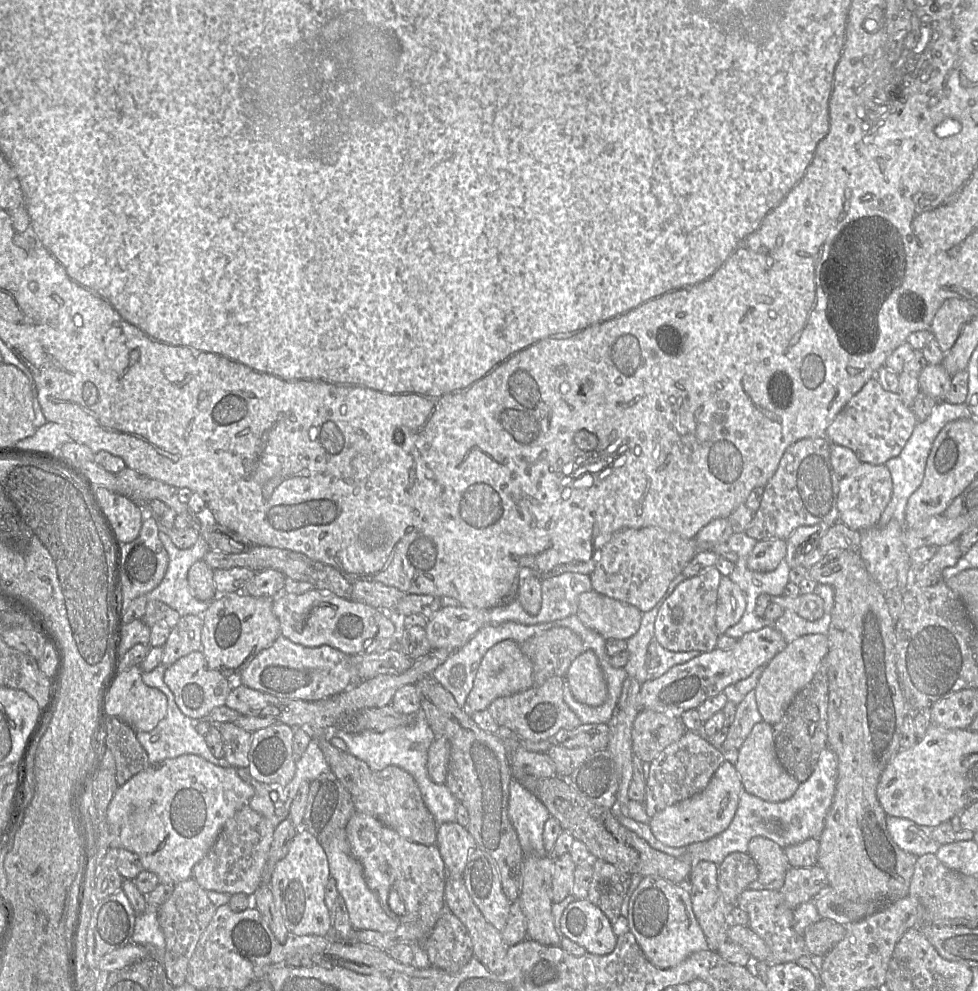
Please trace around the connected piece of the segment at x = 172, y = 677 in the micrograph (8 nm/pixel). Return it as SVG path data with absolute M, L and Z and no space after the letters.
M202 651L191 652L165 669L164 682L173 692L180 710L193 720L207 719L211 711L224 706L234 685L227 676L208 666Z

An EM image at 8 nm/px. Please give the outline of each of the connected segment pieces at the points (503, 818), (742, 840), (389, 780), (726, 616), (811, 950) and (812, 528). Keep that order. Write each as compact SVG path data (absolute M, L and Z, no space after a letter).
M431 676L416 683L420 694L421 713L436 738L444 737L450 743L446 786L469 812L467 830L477 848L487 852L496 861L500 871L502 889L511 903L518 900L522 885L522 866L526 852L520 845L512 825L509 809L509 786L513 780L509 750L497 734L482 730L472 716L459 707L454 697Z
M825 747L818 759L814 771L810 777L801 782L794 795L782 802L768 802L756 797L744 790L740 793L735 815L729 826L720 834L702 841L692 843L684 847L669 847L661 843L653 835L649 824L637 822L615 809L619 822L645 840L652 848L674 857L686 857L692 861L709 861L720 865L723 860L733 852L748 853L750 840L757 836L768 838L777 843L783 849L790 845L801 843L809 838L821 835L825 818L832 804L836 789L838 775L838 760L830 747Z
M324 734L317 737L330 770L350 793L356 811L376 818L411 842L426 846L436 845L438 825L426 807L415 779L409 772L398 766L372 771L364 761L348 751L343 752L333 747Z
M722 575L717 591L715 625L718 635L738 623L746 608L746 598L741 588L729 576Z
M822 918L806 928L803 934L806 950L810 955L824 957L843 939L845 933L844 925L831 919Z
M819 523L800 526L786 539L787 554L785 560L790 568L802 565L806 553L818 548L819 542L831 526Z

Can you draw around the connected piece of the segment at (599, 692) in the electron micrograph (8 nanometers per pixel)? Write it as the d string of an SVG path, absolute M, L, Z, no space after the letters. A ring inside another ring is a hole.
M586 650L572 662L566 682L574 698L583 704L596 707L607 698L607 683L597 656L591 650Z

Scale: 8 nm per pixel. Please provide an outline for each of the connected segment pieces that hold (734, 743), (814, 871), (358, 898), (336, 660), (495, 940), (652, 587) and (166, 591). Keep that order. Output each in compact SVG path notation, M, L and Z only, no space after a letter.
M755 689L750 690L737 705L733 722L728 729L728 735L722 744L726 750L739 750L755 724L763 721L756 703Z
M818 864L812 867L790 867L784 877L784 885L780 892L787 905L795 909L812 898L824 887L828 886L828 878Z
M339 830L320 843L324 849L331 877L336 881L339 895L344 901L350 922L356 930L371 930L381 933L395 931L401 924L389 917L383 910L376 895L367 886L362 864L352 855L345 830Z
M279 635L273 644L259 652L250 664L239 673L240 682L252 689L280 699L318 701L338 695L359 682L352 655L331 646L306 647Z
M448 875L445 883L444 901L445 907L467 928L473 943L474 956L492 973L502 974L505 970L509 946L504 942L501 932L485 919L474 903L462 877Z
M653 526L623 529L602 547L595 568L589 575L592 590L633 605L644 613L657 604L672 580L697 552L695 538L687 539Z
M161 528L159 538L168 553L168 567L161 583L146 594L148 602L159 600L175 609L180 616L202 616L211 601L196 598L188 583L188 570L210 550L206 540L199 534L197 542L190 548L178 548L166 531Z

